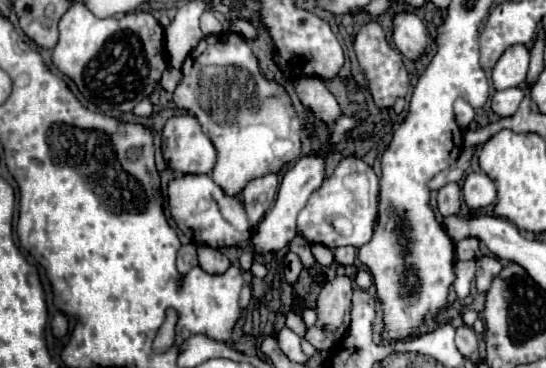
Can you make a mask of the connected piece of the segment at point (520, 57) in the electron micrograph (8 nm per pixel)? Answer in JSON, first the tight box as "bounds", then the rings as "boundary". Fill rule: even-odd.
{"bounds":[491,44,529,90],"boundary":[[[521,44],[507,48],[493,68],[491,80],[495,90],[523,86],[527,68],[529,68],[529,50]]]}

